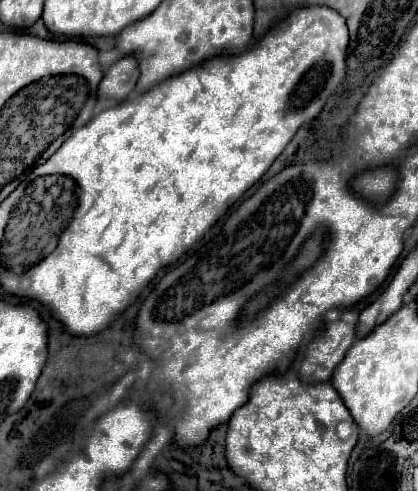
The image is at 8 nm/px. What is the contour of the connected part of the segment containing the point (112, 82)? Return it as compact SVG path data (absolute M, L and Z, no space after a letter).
M127 55L127 59L115 61L99 83L99 97L111 97L115 101L125 101L129 93L135 91L135 83L139 79L139 67L135 67L135 59Z

